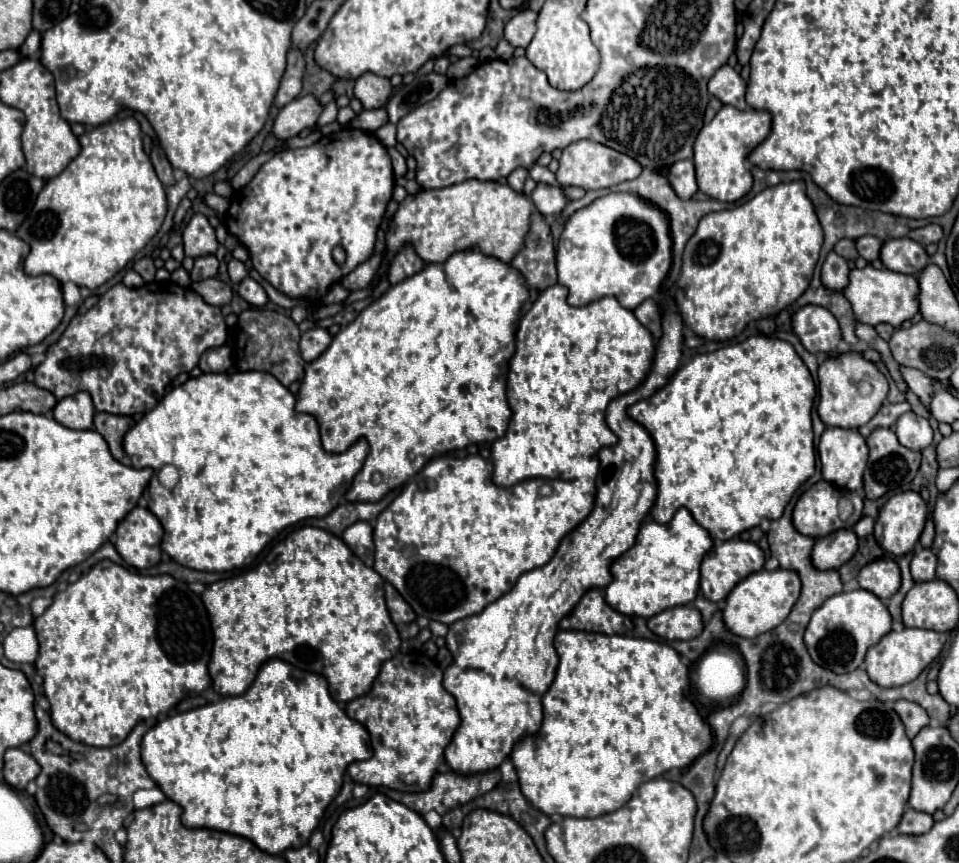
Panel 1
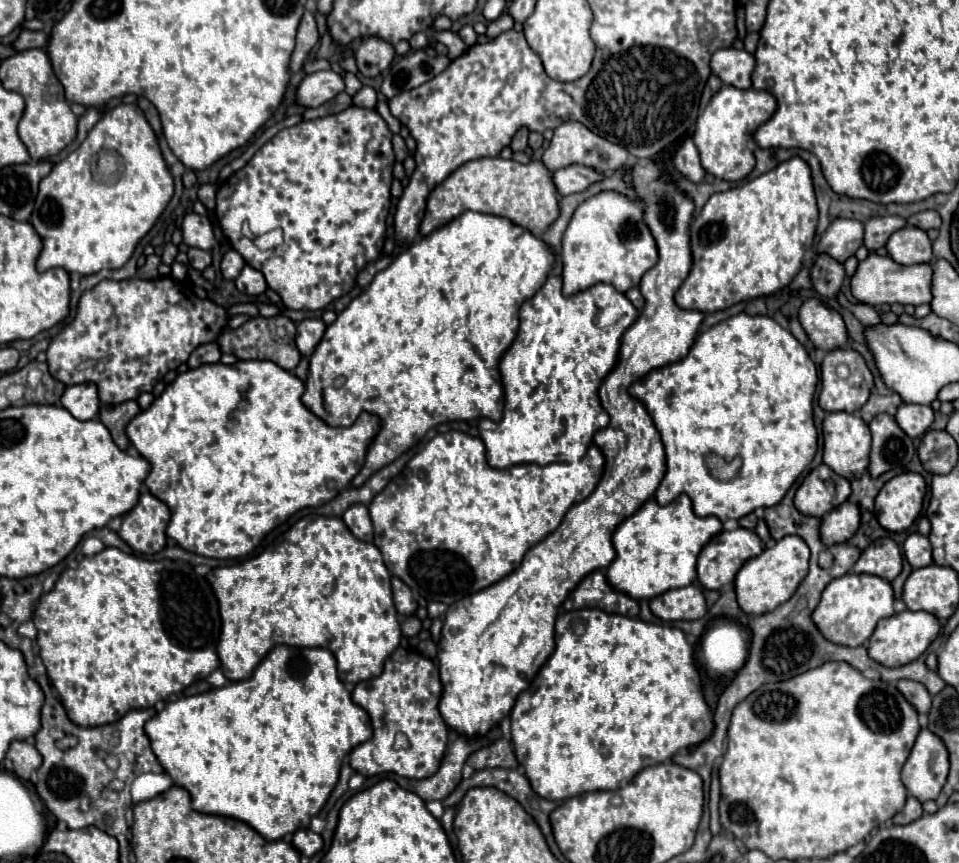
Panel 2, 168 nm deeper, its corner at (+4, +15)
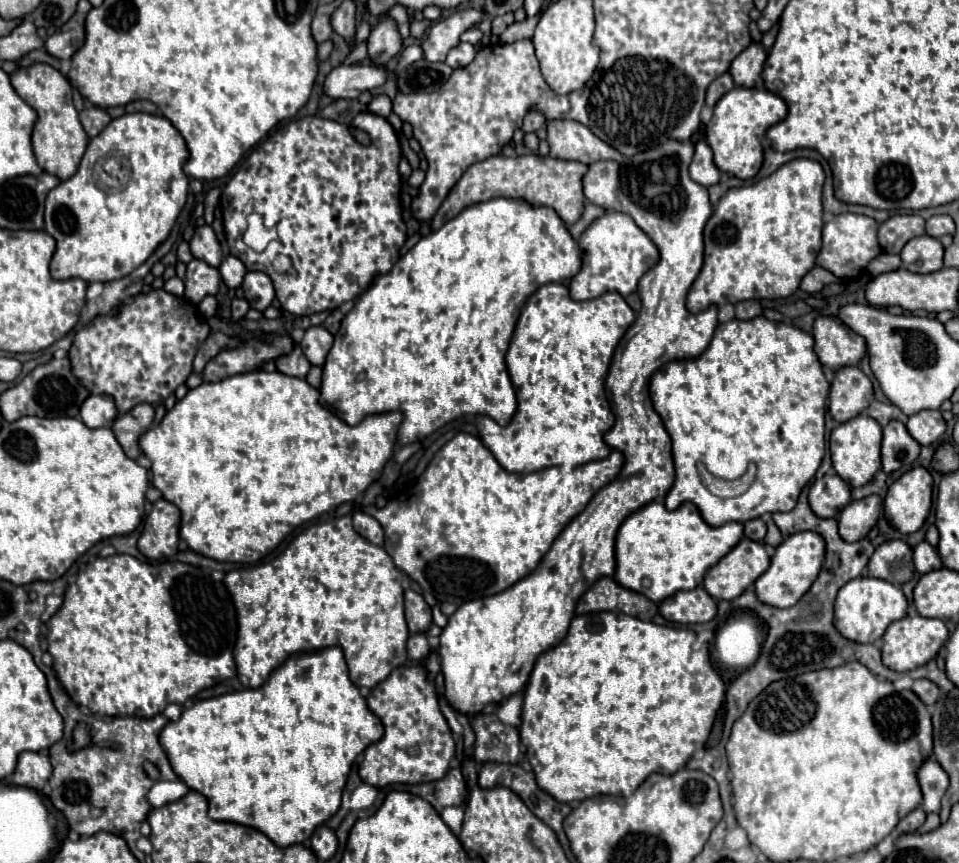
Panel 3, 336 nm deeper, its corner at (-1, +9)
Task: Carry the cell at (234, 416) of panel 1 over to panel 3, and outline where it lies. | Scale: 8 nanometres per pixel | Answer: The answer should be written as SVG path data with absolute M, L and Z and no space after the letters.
M249 372L249 374L237 374L231 378L225 378L221 382L205 382L199 388L193 388L187 392L187 396L177 402L173 406L173 410L169 410L165 414L165 418L161 420L161 424L157 428L147 430L147 434L143 434L143 438L139 440L139 446L143 450L143 454L151 460L151 476L153 476L153 486L157 490L161 490L163 498L167 498L169 502L173 502L175 506L179 506L181 510L181 530L179 536L189 544L191 550L219 560L219 562L259 562L265 554L269 554L273 548L279 546L279 542L293 532L297 526L301 526L303 522L309 522L311 518L343 504L343 502L351 502L357 496L361 496L369 484L373 484L385 464L389 462L389 458L393 456L395 444L397 444L397 430L403 422L403 414L401 412L385 412L385 414L373 414L367 416L361 424L357 426L349 426L345 424L341 418L337 418L331 410L327 410L325 406L319 404L319 390L313 388L311 384L307 384L307 380L303 378L291 378L279 372Z

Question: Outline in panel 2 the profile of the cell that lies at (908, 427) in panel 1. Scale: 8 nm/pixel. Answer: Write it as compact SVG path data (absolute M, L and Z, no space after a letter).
M900 404L896 412L896 422L898 426L910 436L922 436L930 430L930 424L934 422L934 412L930 406L920 406L920 404Z

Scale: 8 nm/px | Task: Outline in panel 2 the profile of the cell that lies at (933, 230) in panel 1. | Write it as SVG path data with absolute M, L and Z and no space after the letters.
M924 210L924 212L918 212L918 214L912 214L908 218L908 224L910 226L916 226L920 230L930 230L930 228L940 228L942 220L938 216L938 212L934 210Z

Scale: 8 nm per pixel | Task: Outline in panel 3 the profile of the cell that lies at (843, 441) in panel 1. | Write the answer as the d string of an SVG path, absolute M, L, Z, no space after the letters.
M859 414L857 418L839 424L831 432L831 458L835 472L849 484L849 486L865 486L875 472L881 468L881 426L867 414Z

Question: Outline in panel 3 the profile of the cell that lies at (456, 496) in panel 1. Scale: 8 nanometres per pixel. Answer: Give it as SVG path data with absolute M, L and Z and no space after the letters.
M457 434L435 454L427 470L419 476L413 492L391 500L385 508L371 505L362 509L375 516L383 526L383 548L391 554L397 568L405 570L423 588L423 592L433 594L437 600L463 604L499 594L531 574L551 548L553 540L577 514L585 510L595 492L617 478L623 462L623 454L613 450L607 458L581 464L573 470L553 466L531 474L517 474L507 472L483 446L478 435Z

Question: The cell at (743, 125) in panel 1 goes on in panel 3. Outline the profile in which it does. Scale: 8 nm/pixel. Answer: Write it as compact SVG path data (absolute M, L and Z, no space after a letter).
M735 86L727 94L723 94L715 106L711 122L707 124L707 142L715 154L717 168L741 180L753 178L763 162L761 140L767 128L781 122L785 116L787 116L785 100L769 90Z

